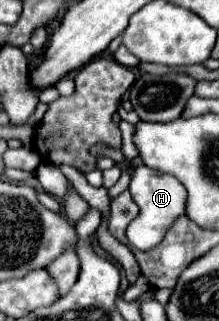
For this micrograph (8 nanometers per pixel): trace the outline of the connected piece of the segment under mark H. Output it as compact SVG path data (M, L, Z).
M136 165L132 169L132 175L130 175L130 185L128 185L128 191L132 195L132 199L136 201L136 205L140 207L140 213L138 217L128 225L126 229L126 237L128 241L140 249L140 251L148 251L152 247L156 247L164 235L168 233L168 227L172 227L172 223L186 215L186 191L184 191L184 185L174 177L174 175L168 175L168 173L160 173L156 169L150 169L146 165Z

